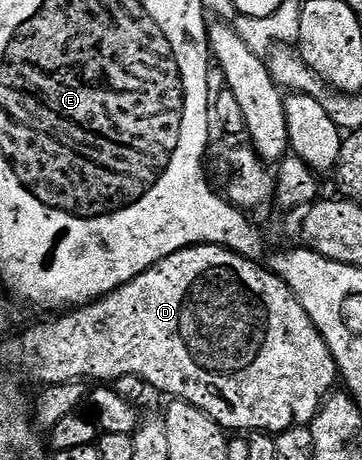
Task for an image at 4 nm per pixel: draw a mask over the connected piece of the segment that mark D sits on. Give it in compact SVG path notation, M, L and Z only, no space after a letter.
M192 245L190 249L175 251L175 255L167 255L167 259L155 263L146 273L139 274L114 293L108 293L107 296L100 297L98 301L93 301L89 305L82 305L76 311L66 312L61 315L66 317L61 317L58 321L49 321L46 325L37 325L34 329L27 330L21 337L21 365L35 380L41 381L40 383L46 386L67 384L82 379L97 381L93 383L114 383L121 376L139 376L150 390L158 389L161 393L170 393L168 395L170 398L199 407L199 411L211 415L211 419L215 419L215 423L219 423L226 431L237 429L233 431L260 431L280 435L294 426L308 426L317 418L317 412L334 392L333 384L336 381L338 384L339 370L323 335L317 330L311 315L307 315L303 303L299 303L291 287L272 269L264 264L261 264L262 266L257 264L261 263L240 257L233 250L224 249L222 245Z

